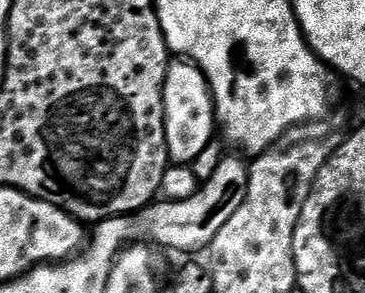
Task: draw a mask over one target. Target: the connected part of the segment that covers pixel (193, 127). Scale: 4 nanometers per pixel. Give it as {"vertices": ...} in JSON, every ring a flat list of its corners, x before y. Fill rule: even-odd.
{"vertices":[[184,57,174,58,170,62,163,85,163,109,170,164,193,164,195,157,199,157,199,153,203,153,203,149,214,142,218,130,217,113,213,109,213,90,209,88,207,77,196,63]]}

